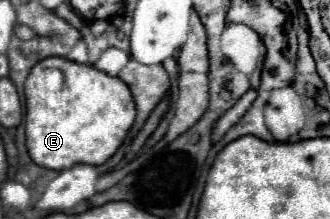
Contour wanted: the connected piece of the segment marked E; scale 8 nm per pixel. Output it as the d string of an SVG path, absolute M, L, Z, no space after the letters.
M61 56L45 58L31 68L25 80L25 100L25 134L29 156L35 164L51 170L65 170L75 164L103 164L117 152L135 122L135 102L131 90L123 80L119 80L117 76L109 76L89 64L71 62Z

